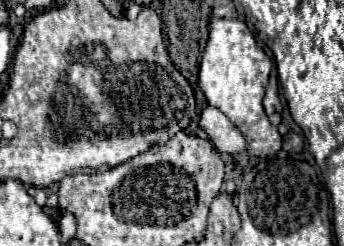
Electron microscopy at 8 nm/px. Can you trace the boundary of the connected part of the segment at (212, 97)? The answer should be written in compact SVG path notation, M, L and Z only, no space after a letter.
M211 20L209 40L199 66L199 86L207 102L219 108L243 132L247 140L247 152L253 156L273 156L281 150L283 144L281 134L269 122L261 104L271 66L271 58L257 46L253 32L243 20Z

